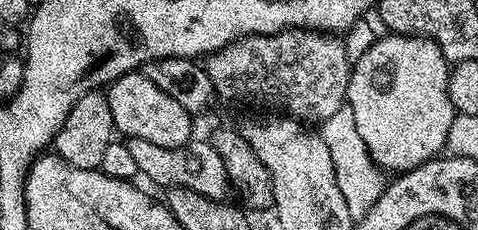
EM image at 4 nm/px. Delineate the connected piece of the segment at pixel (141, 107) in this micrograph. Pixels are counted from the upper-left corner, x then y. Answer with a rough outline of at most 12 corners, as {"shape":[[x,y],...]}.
{"shape":[[143,70],[107,88],[121,136],[181,147],[193,116]]}

